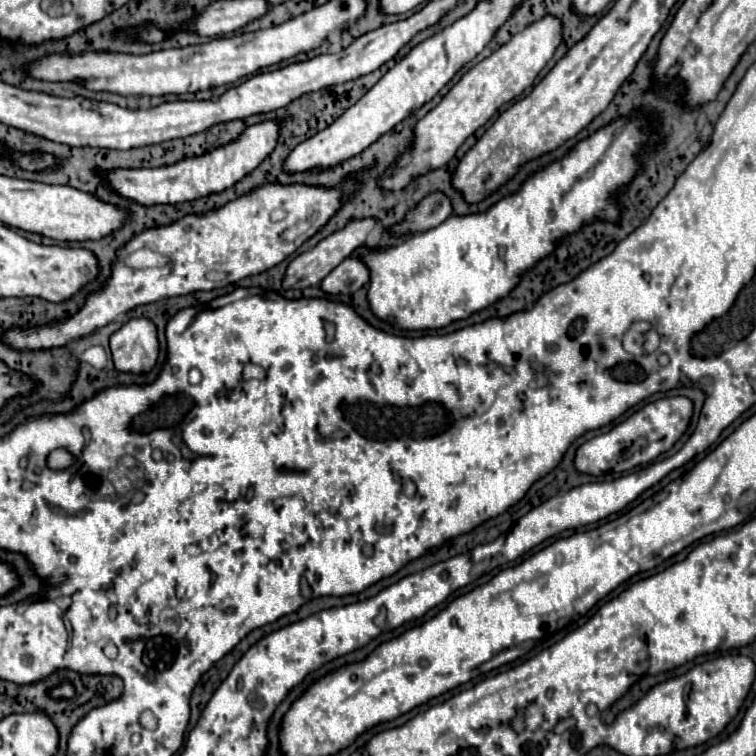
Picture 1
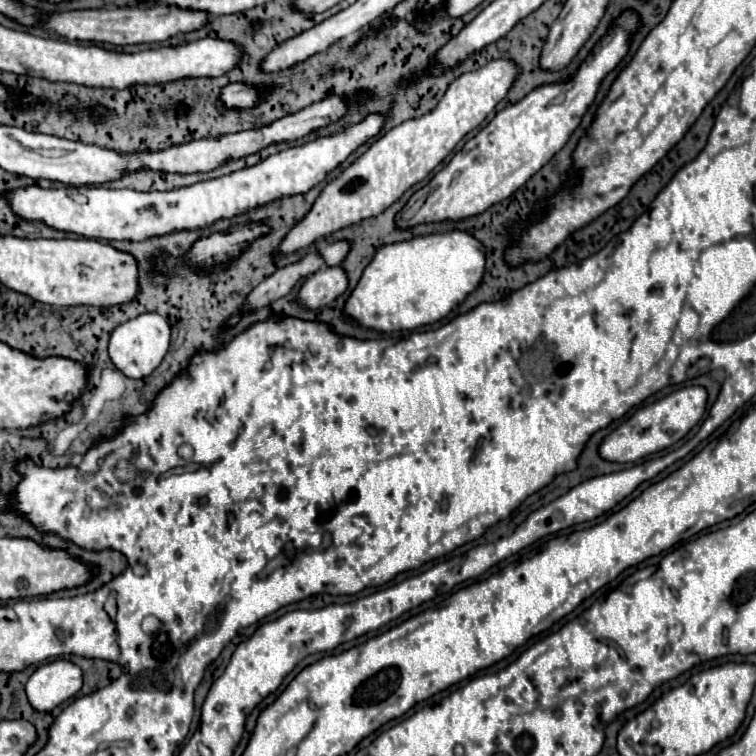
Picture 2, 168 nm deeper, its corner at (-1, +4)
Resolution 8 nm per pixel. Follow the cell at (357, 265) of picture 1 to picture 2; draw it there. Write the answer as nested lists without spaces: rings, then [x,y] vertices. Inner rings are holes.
[[[324,267],[304,281],[296,301],[310,311],[318,311],[342,295],[346,287],[348,279],[340,267]]]

